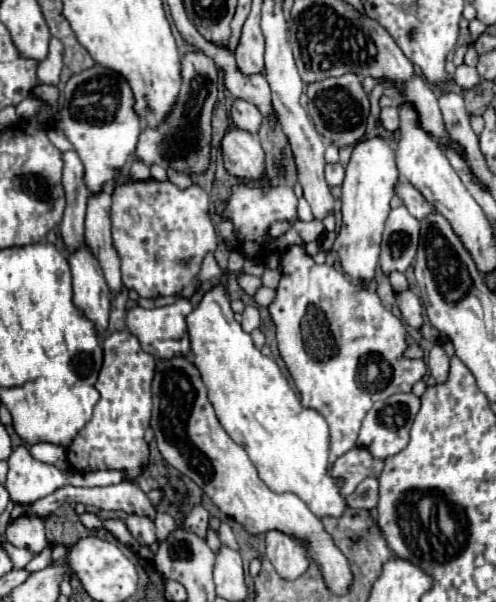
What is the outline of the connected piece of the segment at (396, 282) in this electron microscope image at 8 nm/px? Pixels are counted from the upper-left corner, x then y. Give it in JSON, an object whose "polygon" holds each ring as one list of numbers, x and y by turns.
{"polygon":[[391,273,389,279,391,279,391,287,393,287,395,293,403,293,403,291,409,289,409,283,407,283,403,273]]}

